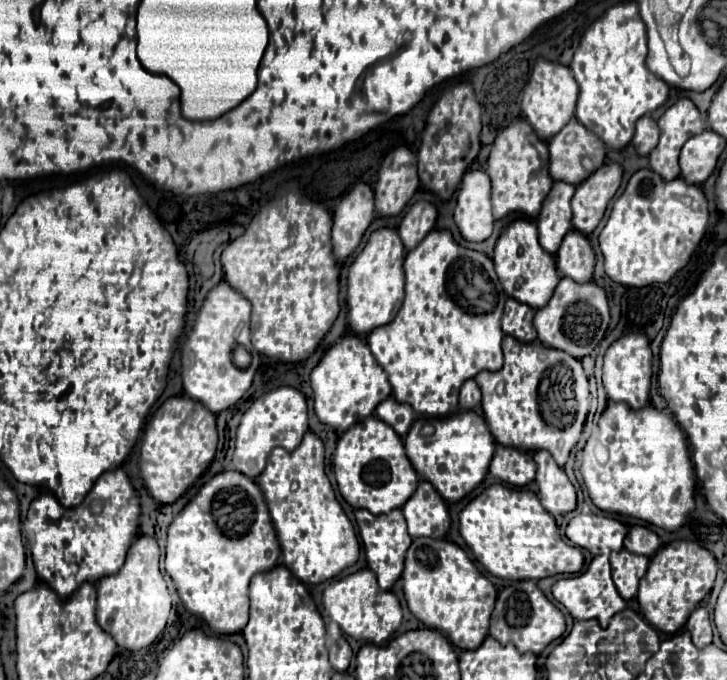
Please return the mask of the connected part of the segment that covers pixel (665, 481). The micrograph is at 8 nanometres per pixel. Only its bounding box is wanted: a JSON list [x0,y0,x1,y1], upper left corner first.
[580,402,694,532]

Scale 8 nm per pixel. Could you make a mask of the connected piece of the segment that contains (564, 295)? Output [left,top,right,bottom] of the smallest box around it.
[534,278,610,360]

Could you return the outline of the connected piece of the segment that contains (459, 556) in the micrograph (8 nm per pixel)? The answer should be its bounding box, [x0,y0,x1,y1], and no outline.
[402,538,496,648]

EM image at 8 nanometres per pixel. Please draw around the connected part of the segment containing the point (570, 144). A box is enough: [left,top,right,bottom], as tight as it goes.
[548,118,606,186]

